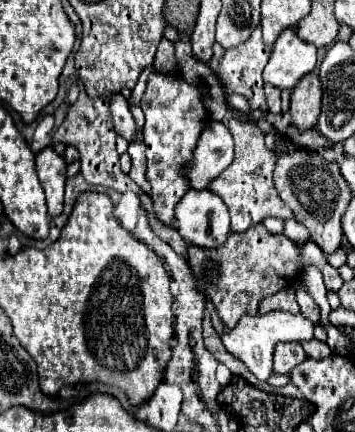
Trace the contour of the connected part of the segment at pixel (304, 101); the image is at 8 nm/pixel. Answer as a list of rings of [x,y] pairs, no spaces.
[[[307,74],[297,82],[291,94],[289,116],[299,130],[311,130],[321,112],[321,82],[317,74]]]

